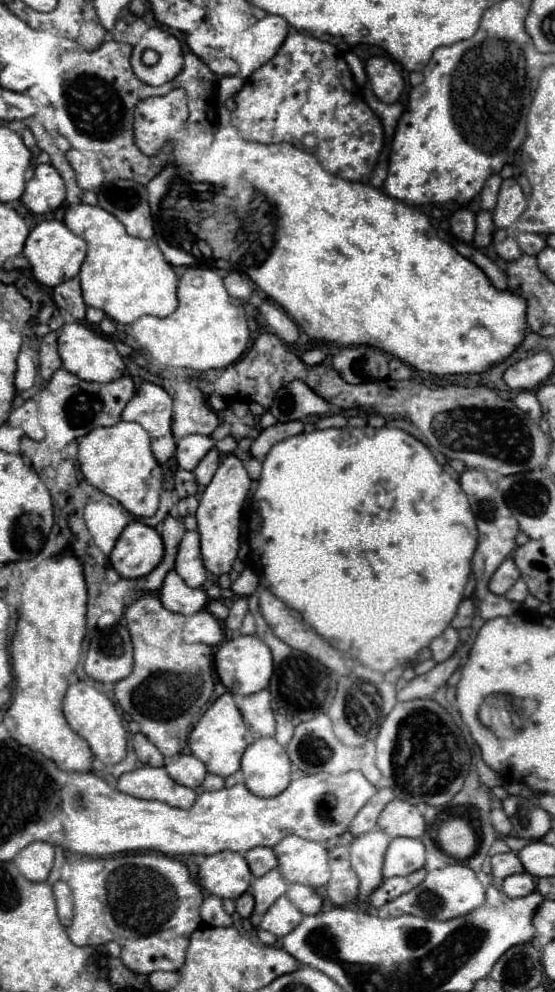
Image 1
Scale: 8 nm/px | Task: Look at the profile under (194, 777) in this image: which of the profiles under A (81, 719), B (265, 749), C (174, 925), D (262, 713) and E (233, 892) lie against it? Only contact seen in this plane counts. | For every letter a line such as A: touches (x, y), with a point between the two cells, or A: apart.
A: apart
B: apart
C: apart
D: apart
E: apart

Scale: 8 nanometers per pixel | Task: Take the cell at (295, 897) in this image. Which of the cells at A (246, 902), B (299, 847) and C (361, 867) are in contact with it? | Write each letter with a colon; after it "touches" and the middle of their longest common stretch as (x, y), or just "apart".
A: apart
B: touches (308, 885)
C: apart

